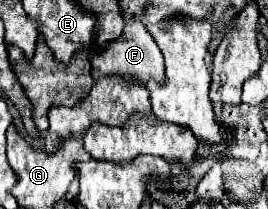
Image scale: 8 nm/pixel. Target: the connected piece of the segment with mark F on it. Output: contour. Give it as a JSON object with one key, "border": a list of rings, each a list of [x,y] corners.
{"border":[[[134,18],[126,20],[120,38],[108,42],[108,46],[104,46],[102,52],[98,52],[98,56],[96,54],[90,56],[90,64],[92,64],[92,78],[96,80],[108,74],[120,74],[128,80],[142,80],[142,82],[148,82],[150,78],[162,80],[164,76],[164,58],[158,44],[154,44],[154,38],[148,34],[144,24]]]}

